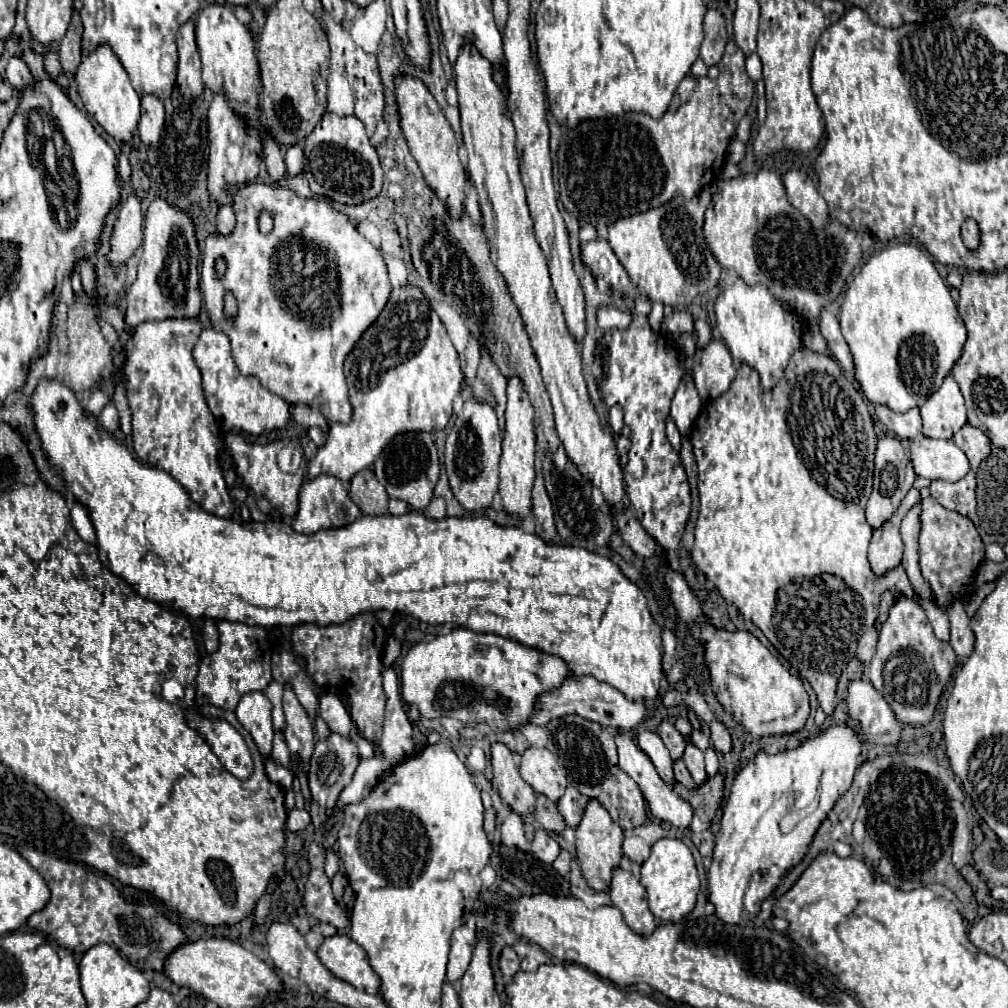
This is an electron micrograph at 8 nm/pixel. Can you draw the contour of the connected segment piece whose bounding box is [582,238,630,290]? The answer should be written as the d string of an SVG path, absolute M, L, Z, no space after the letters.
M604 238L582 246L582 260L584 260L584 264L588 264L588 268L592 270L592 274L596 278L606 280L612 288L620 288L620 290L630 288L626 270L622 268L614 250L610 248L610 244Z

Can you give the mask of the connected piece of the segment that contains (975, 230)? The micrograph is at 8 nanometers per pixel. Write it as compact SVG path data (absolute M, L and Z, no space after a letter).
M968 218L962 224L962 240L964 240L964 246L968 250L976 250L978 244L980 244L980 228L972 218Z

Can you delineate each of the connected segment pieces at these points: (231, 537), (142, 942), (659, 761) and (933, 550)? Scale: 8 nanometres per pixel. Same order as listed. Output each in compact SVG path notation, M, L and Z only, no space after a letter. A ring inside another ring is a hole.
M42 378L32 394L30 400L30 412L32 412L32 422L36 426L36 434L42 442L42 452L46 456L46 460L52 464L54 472L66 482L66 488L72 492L74 500L78 504L82 504L88 514L90 520L94 524L96 530L96 538L98 538L98 550L106 552L106 560L108 560L108 568L120 576L122 580L126 580L142 598L160 602L160 604L168 604L174 610L190 616L190 618L198 618L198 616L206 616L212 620L230 620L230 622L242 622L248 626L298 626L298 624L340 624L346 622L348 618L356 616L358 612L376 612L376 610L398 610L398 612L408 612L414 618L428 622L428 624L442 624L442 622L456 622L464 628L470 628L474 632L492 632L498 636L506 636L512 638L524 646L530 648L538 648L546 654L552 656L560 656L568 668L576 674L576 676L584 676L590 674L600 682L610 684L612 688L620 690L628 700L656 700L660 694L660 682L664 678L664 670L662 670L662 628L658 626L658 622L654 620L654 616L650 614L648 606L646 606L646 596L644 592L630 582L620 568L604 558L598 556L594 552L588 552L584 548L574 548L574 546L548 546L544 544L536 534L526 534L522 528L518 526L508 526L508 528L500 528L496 526L492 520L480 516L480 518L442 518L442 520L430 520L426 518L422 512L406 512L404 516L362 516L360 520L352 522L348 528L330 528L330 530L320 530L316 534L298 534L292 530L290 522L286 520L268 520L268 522L252 522L250 526L238 524L234 520L228 518L218 518L214 514L204 512L198 504L194 504L188 496L188 492L164 470L146 466L142 462L138 462L122 444L118 444L108 430L104 430L96 416L86 414L86 410L80 406L74 390L66 388L64 384L60 384L58 380L50 380L50 378Z
M32 848L20 850L20 854L46 878L52 892L48 906L30 916L28 926L46 936L50 934L50 938L54 938L70 952L84 954L100 942L112 948L116 946L122 958L134 966L146 966L162 972L170 954L176 952L178 946L188 942L186 932L170 918L162 916L152 906L152 902L132 904L122 900L118 890L103 873L86 868L78 862L64 862Z
M640 732L638 734L638 746L640 750L652 760L658 776L666 782L666 784L674 784L674 772L672 772L672 764L674 760L668 754L668 748L664 746L662 738L656 732Z
M924 498L922 504L932 504L922 512L920 530L920 568L922 576L930 582L938 606L960 598L972 590L972 576L984 560L984 544L974 524L958 512L942 508L936 500Z

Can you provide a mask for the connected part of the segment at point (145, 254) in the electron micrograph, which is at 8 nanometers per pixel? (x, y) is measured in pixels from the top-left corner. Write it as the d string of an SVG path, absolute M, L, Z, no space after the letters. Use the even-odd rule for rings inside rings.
M156 196L146 212L142 248L138 278L126 294L126 324L130 330L146 320L166 320L180 316L196 318L200 314L202 298L198 290L200 250L192 216L168 204L162 196Z

